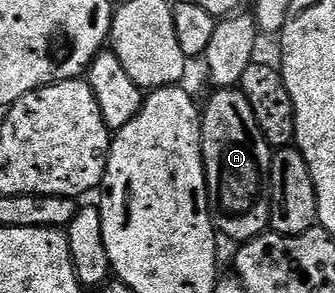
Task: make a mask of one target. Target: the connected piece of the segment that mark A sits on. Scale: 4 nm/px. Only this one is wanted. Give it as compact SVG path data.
M216 89L211 92L208 104L203 104L200 120L200 142L204 145L204 176L208 182L208 211L212 215L212 226L221 236L236 239L237 244L256 239L269 230L270 205L272 204L273 148L268 146L258 121L254 121L254 109L239 89Z

